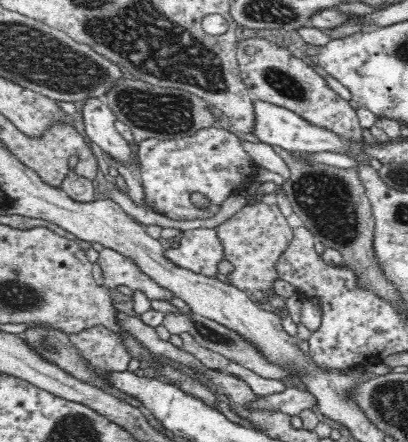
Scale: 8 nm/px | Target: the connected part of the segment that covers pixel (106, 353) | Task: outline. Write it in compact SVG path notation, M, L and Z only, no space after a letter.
M96 326L78 334L68 335L88 366L99 372L124 372L130 355L115 334Z

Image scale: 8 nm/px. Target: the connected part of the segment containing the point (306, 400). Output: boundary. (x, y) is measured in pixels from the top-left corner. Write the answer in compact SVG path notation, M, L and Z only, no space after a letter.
M291 387L274 394L256 397L248 401L245 410L259 410L262 412L282 412L288 416L296 416L303 410L315 406L314 397L299 387Z

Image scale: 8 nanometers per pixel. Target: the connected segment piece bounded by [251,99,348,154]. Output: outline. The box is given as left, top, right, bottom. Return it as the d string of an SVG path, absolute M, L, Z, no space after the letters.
M253 100L253 125L251 137L259 142L265 142L268 145L278 146L288 152L308 152L320 153L330 151L333 153L344 154L348 147L346 142L339 139L337 134L318 128L305 120L302 120L297 114L292 111L276 106L270 102L263 100Z

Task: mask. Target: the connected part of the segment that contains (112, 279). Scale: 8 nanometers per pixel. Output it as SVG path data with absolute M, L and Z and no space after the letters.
M108 248L99 252L97 258L101 266L104 282L109 288L116 288L120 284L126 284L134 291L140 290L151 300L169 300L174 298L170 292L160 289L160 287L150 280L146 274L140 272L125 256L119 252Z

